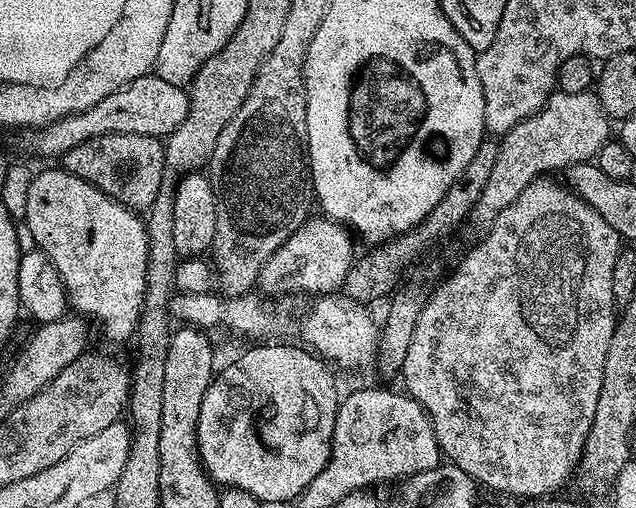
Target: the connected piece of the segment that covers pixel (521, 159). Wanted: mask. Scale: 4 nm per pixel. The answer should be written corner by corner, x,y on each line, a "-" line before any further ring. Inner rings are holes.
554,91
537,113
522,119
522,123
499,138
498,159
482,195
474,203
470,225
472,223
479,231
487,231
498,215
502,215
502,211
506,211
506,207
510,207
510,203
514,203
514,199
518,199
518,195
522,195
522,191
526,191
526,187
537,177
551,174
551,169
566,171
572,165
592,161
605,141
609,140
608,124
608,112
595,92
566,95

